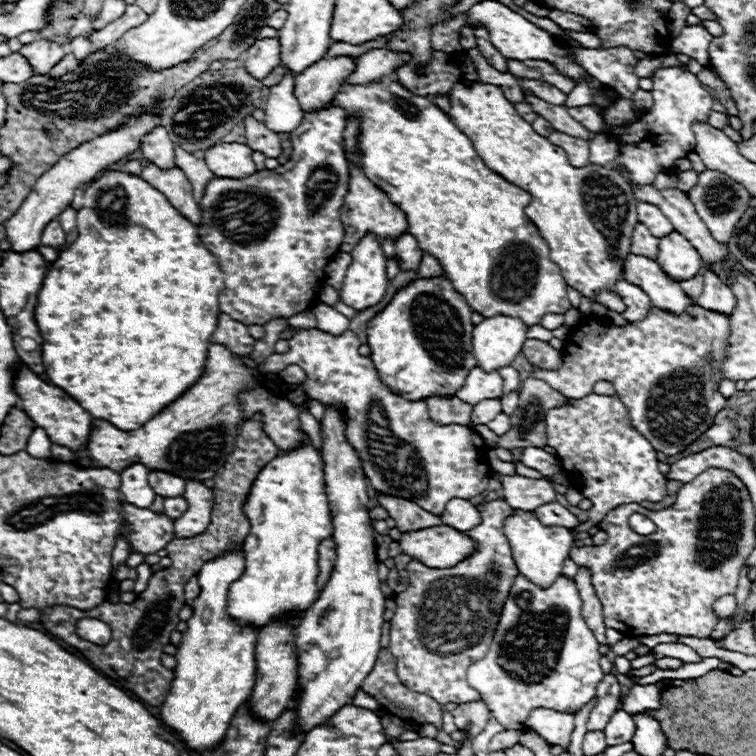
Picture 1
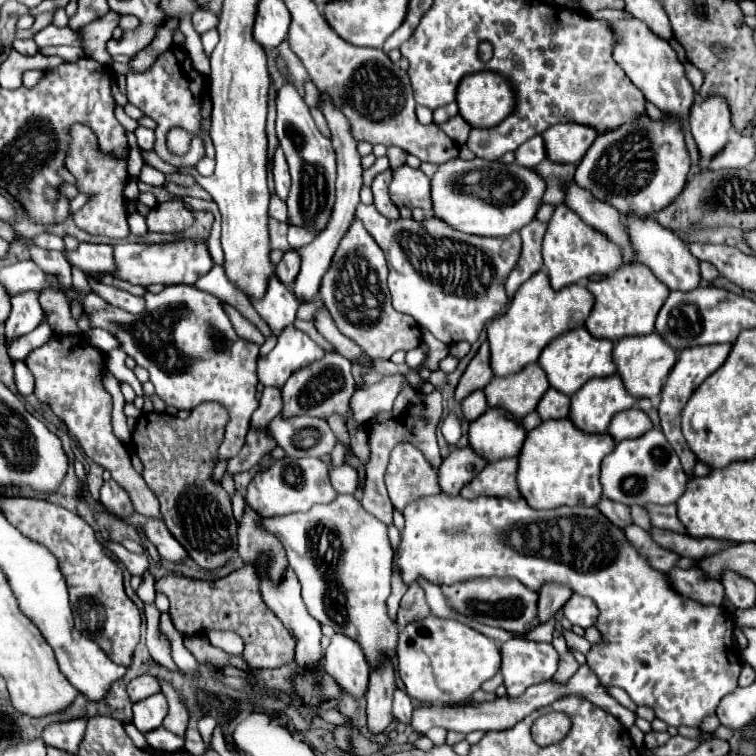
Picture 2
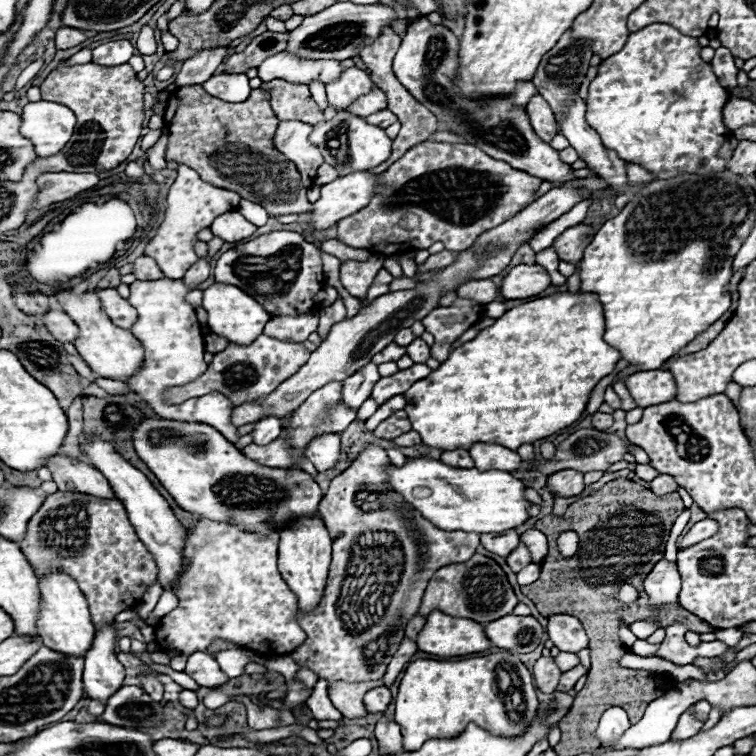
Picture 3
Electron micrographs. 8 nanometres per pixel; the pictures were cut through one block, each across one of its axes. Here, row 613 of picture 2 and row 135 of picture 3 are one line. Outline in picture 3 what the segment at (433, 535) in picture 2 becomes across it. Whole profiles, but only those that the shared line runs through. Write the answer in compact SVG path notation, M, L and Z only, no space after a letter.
M654 22L632 32L624 48L600 64L598 76L588 86L586 122L600 134L602 144L614 150L622 160L640 164L662 180L680 174L722 172L726 160L718 158L718 148L728 140L722 108L726 106L730 92L718 84L710 62L700 58L700 50L698 38L682 34L664 22Z

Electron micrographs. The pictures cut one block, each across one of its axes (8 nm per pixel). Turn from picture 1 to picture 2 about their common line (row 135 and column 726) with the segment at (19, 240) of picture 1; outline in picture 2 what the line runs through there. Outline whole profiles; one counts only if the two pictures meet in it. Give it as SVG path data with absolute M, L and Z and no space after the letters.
M712 96L710 100L698 100L694 102L694 108L690 110L690 132L696 140L700 156L706 156L706 160L712 160L722 148L728 144L730 134L730 108L720 96Z

